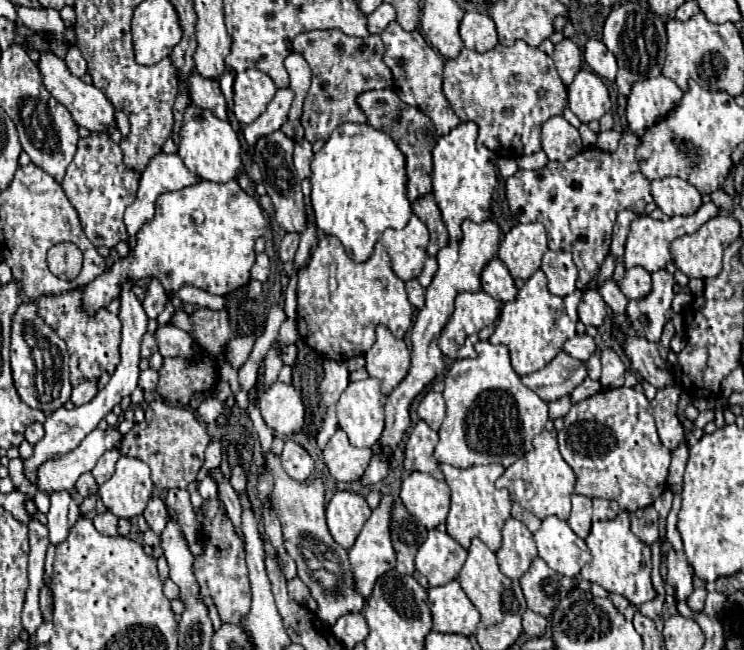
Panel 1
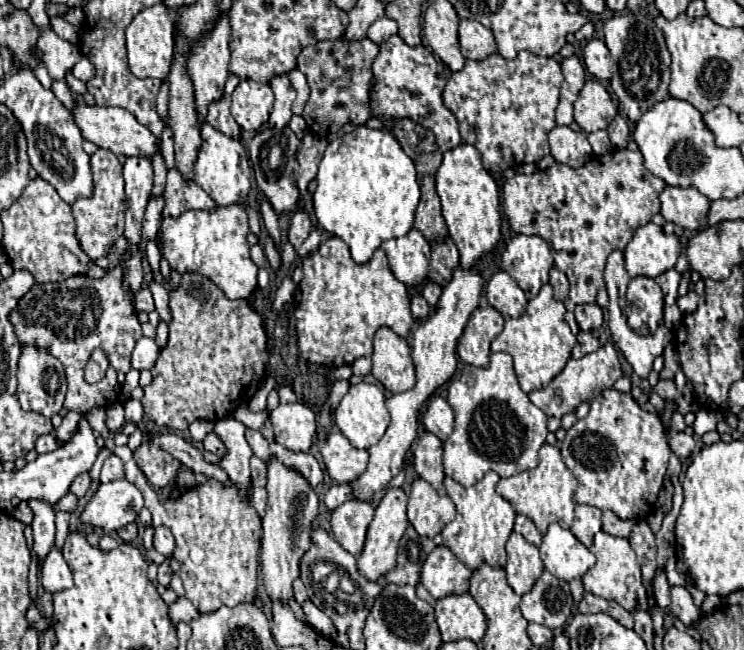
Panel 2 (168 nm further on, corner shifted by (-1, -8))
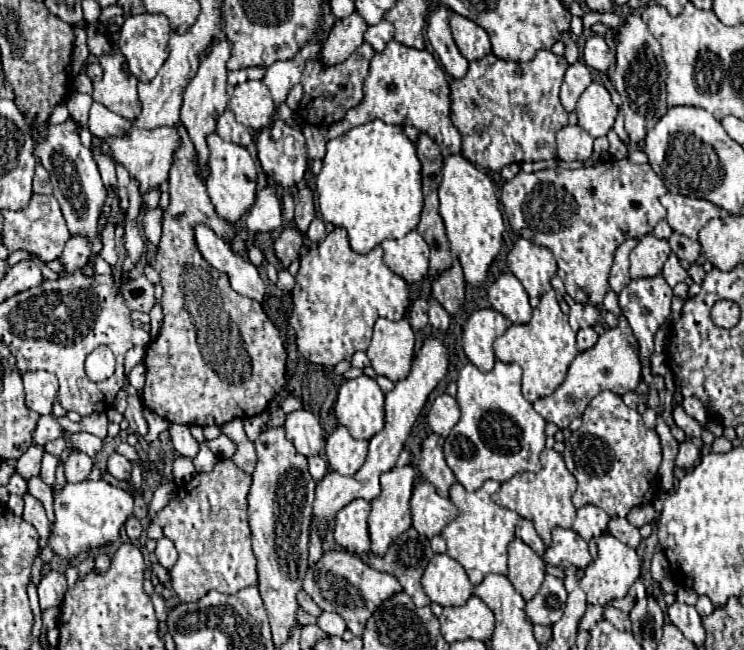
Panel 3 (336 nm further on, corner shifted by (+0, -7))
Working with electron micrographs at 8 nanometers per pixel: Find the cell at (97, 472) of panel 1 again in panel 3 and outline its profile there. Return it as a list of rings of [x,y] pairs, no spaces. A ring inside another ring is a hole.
[[[114,452],[110,458],[108,458],[108,472],[116,478],[116,480],[130,480],[130,472],[132,472],[132,464],[130,460],[126,460],[122,454]]]

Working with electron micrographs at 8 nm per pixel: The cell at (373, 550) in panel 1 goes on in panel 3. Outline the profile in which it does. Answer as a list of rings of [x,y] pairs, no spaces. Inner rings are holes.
[[[410,464],[394,466],[390,472],[384,472],[380,476],[382,494],[372,500],[372,512],[368,516],[368,528],[370,528],[370,540],[372,540],[370,552],[384,556],[388,546],[392,544],[392,540],[398,538],[402,532],[406,532],[412,526],[410,496],[412,496],[412,488],[414,488],[414,478],[416,478],[416,470]]]

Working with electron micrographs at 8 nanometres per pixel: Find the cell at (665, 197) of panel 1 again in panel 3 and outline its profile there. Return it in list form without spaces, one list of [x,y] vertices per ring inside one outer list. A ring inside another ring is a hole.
[[[668,192],[660,198],[660,202],[668,210],[666,222],[670,224],[670,228],[678,234],[690,236],[692,240],[698,240],[698,232],[708,220],[720,218],[720,208],[710,204],[708,200]]]

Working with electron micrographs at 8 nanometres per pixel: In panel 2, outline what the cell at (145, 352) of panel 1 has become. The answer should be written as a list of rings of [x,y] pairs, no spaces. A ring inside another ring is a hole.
[[[141,337],[133,349],[133,357],[131,357],[131,365],[133,369],[137,371],[151,371],[155,367],[155,361],[159,357],[159,347],[155,345],[153,339],[147,339],[147,337]]]

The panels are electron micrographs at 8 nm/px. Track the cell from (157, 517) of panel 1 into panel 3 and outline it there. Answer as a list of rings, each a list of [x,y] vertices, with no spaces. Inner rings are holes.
[[[160,538],[158,540],[158,546],[156,546],[156,558],[158,558],[158,562],[166,568],[166,570],[170,570],[174,564],[176,564],[176,558],[178,558],[178,552],[176,552],[176,548],[174,548],[174,544],[168,540],[168,538]]]

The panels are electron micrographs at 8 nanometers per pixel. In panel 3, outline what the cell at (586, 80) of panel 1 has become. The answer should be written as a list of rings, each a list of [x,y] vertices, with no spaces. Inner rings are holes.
[[[592,82],[578,100],[576,106],[578,124],[592,136],[606,136],[614,126],[618,108],[614,106],[608,90],[600,82]]]

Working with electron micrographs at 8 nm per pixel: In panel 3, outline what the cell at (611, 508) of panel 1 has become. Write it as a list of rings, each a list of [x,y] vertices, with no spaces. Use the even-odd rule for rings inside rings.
[[[612,518],[610,524],[608,524],[608,530],[614,538],[618,538],[620,542],[624,542],[626,546],[630,548],[640,548],[640,542],[642,542],[642,536],[638,532],[636,526],[632,526],[626,518]]]

